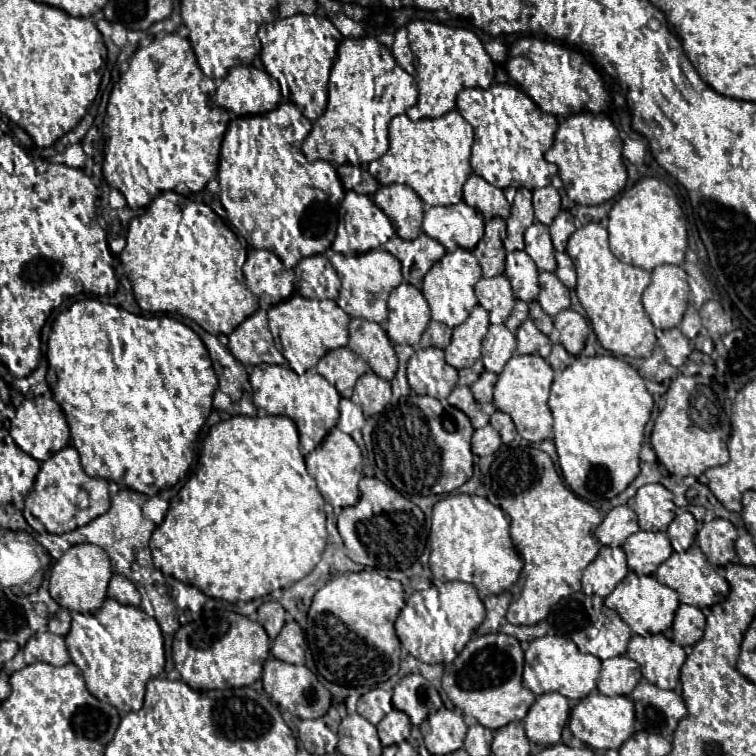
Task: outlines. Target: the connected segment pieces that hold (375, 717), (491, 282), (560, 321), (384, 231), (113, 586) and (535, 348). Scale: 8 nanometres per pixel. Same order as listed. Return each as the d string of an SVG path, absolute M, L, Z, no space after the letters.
M397 674L389 680L377 685L377 688L371 689L368 694L364 694L358 700L358 714L362 714L368 722L378 724L384 714L393 710L391 697L394 686L400 681L401 675Z
M504 274L494 278L482 278L476 284L476 298L480 306L490 314L492 324L504 324L514 308L514 294Z
M562 310L554 318L554 326L560 332L560 344L570 352L578 354L584 348L584 342L588 338L588 322L574 310Z
M346 192L346 198L342 200L340 212L338 212L338 232L336 232L336 238L332 242L332 250L338 252L338 254L344 254L344 256L362 254L362 252L384 246L386 240L390 240L394 234L396 232L394 232L392 222L372 202L372 198L356 194L356 192Z
M122 574L112 576L108 584L108 598L118 600L120 604L132 604L132 606L140 604L140 594L136 586L128 578L122 578Z
M526 318L526 322L522 322L522 326L516 330L516 340L518 340L518 354L538 354L542 358L546 358L552 350L552 342L546 334L542 334L536 324Z

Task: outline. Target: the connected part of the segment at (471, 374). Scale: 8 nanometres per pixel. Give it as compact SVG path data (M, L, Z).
M478 360L471 368L462 368L460 370L460 380L458 384L464 384L464 386L470 386L476 382L476 378L485 371L484 365L481 360Z

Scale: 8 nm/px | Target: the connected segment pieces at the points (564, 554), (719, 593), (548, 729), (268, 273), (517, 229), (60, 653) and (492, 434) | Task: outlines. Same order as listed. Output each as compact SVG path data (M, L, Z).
M504 446L490 466L490 490L486 498L500 506L510 516L510 536L512 542L524 560L518 582L512 590L512 602L506 614L510 624L536 624L544 620L550 608L564 596L570 596L580 590L580 578L584 568L596 558L600 542L594 538L596 526L602 522L602 512L596 510L589 502L578 498L558 476L550 456L534 446Z
M692 544L688 550L680 552L680 554L672 552L672 556L658 566L656 578L658 578L658 582L676 590L682 604L690 604L690 606L698 606L698 608L708 608L708 606L722 602L730 590L728 582L714 570L714 566L706 560L706 556L702 554L702 550L696 544Z
M546 692L538 696L524 718L526 736L532 742L544 746L552 746L560 742L562 730L568 722L568 714L570 714L568 698L564 698L562 694Z
M250 250L244 264L244 280L254 296L278 304L292 296L294 274L286 270L270 250Z
M518 188L512 214L506 220L506 237L503 245L507 253L524 250L524 230L534 224L534 210L532 210L532 192L528 188Z
M36 632L24 646L26 664L46 662L52 666L64 666L70 662L64 638L52 632Z
M488 424L472 434L472 452L476 456L490 456L500 448L500 434Z

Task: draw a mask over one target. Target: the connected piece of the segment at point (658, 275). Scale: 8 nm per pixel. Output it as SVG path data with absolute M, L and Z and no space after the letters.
M662 264L652 270L652 282L642 294L642 304L656 328L674 328L686 312L688 294L688 274L680 266Z

